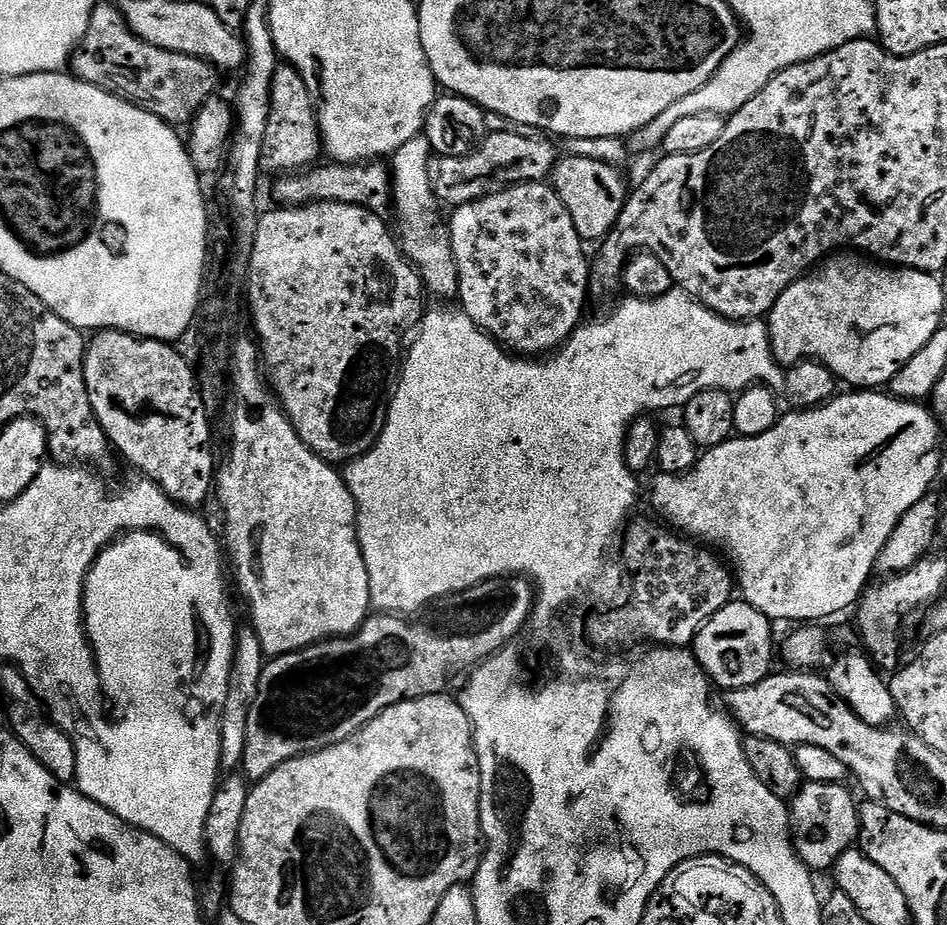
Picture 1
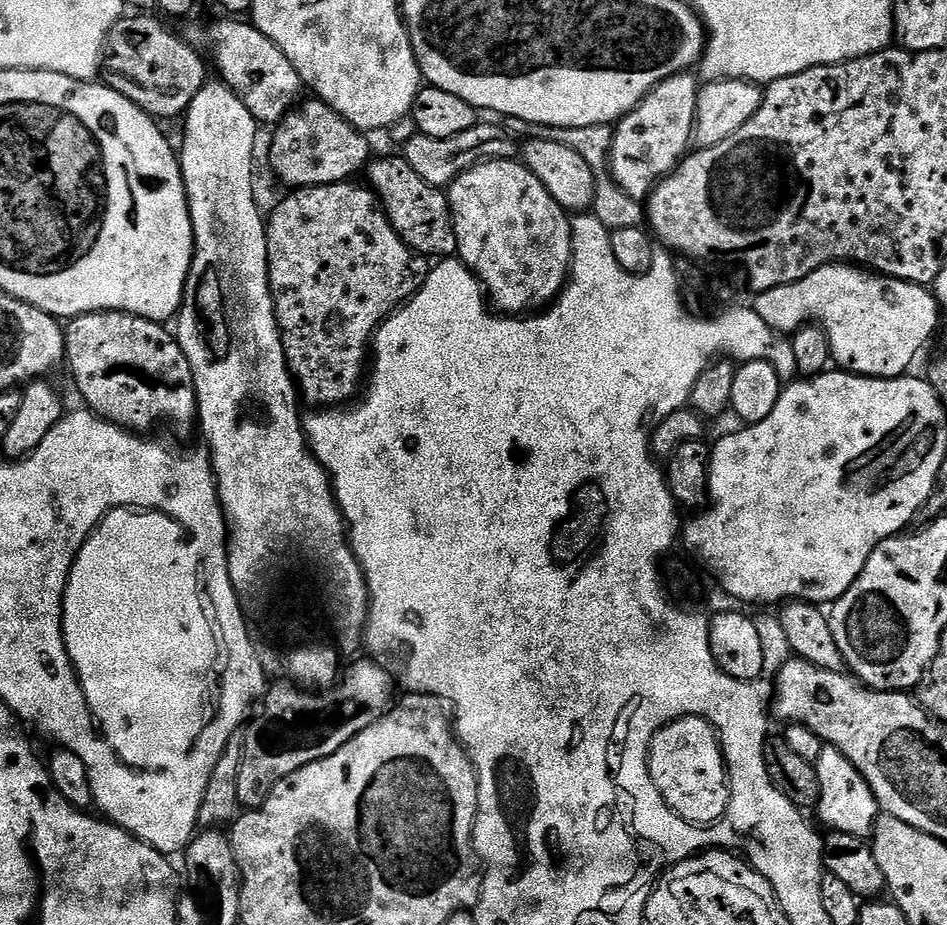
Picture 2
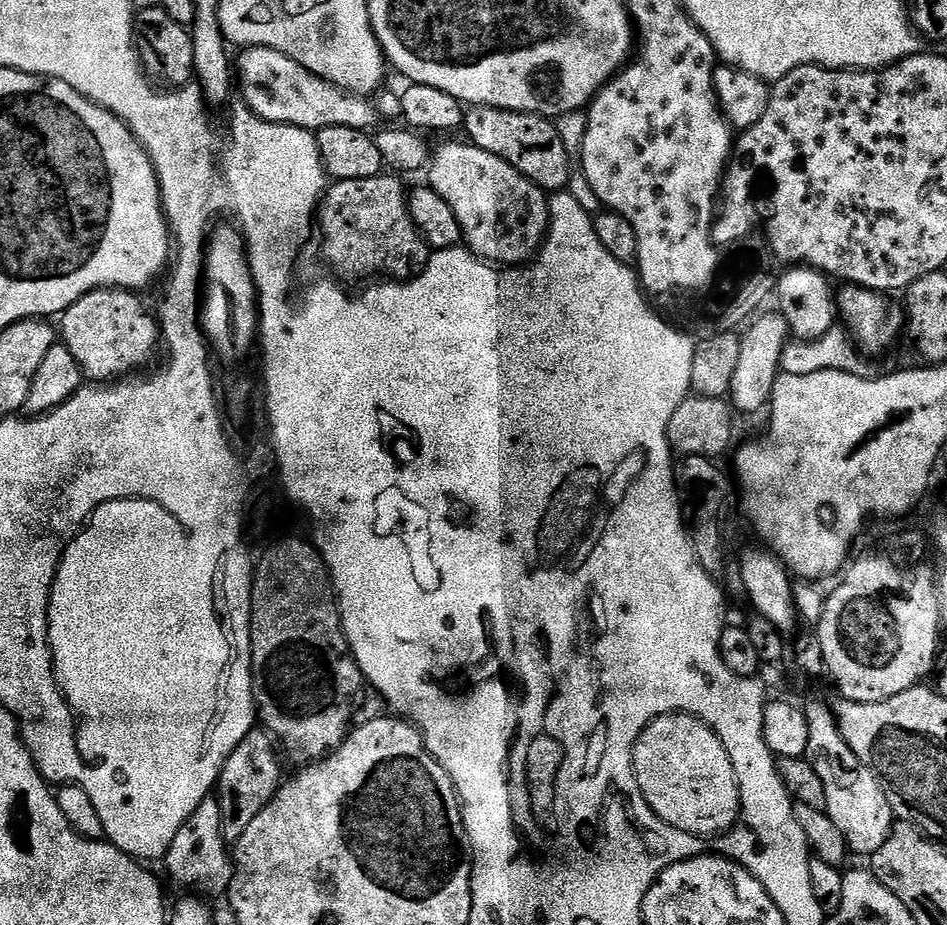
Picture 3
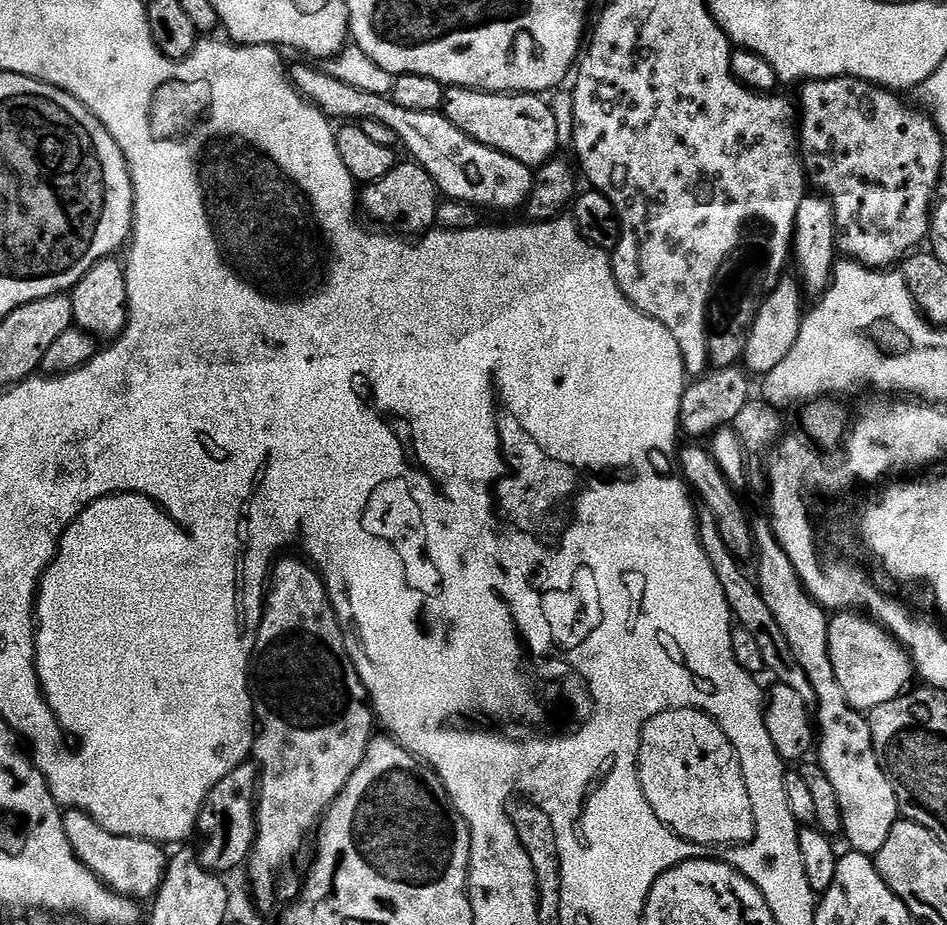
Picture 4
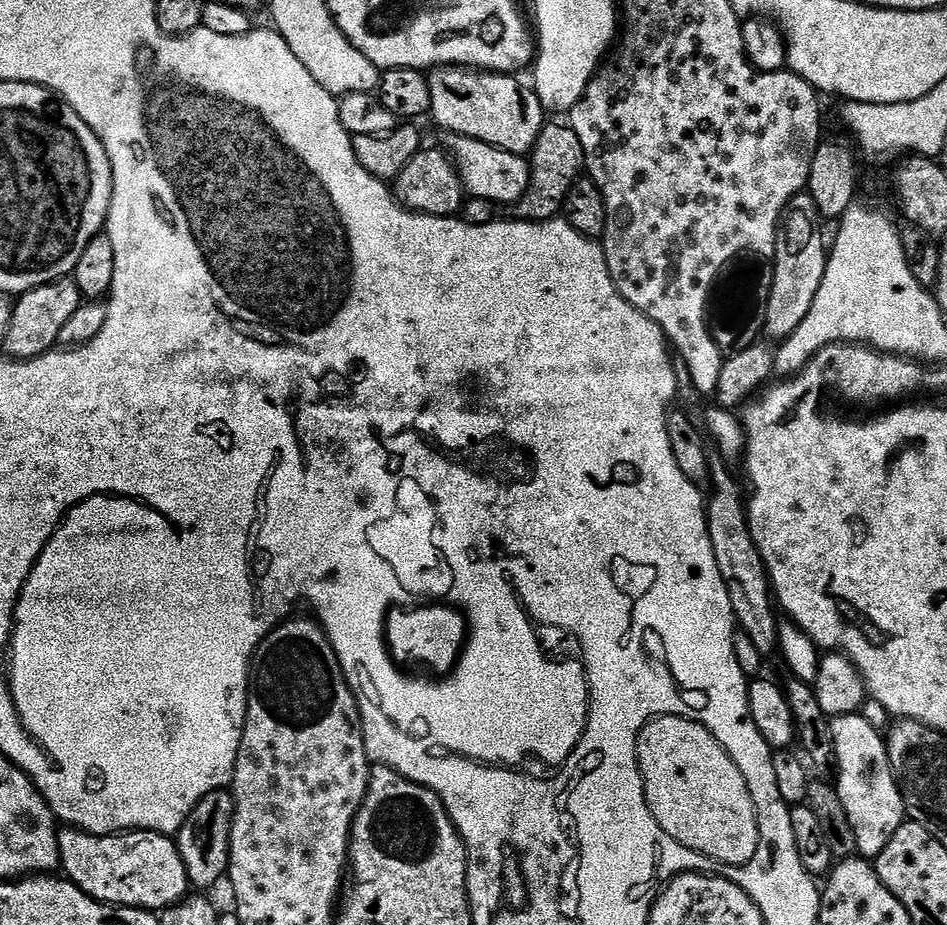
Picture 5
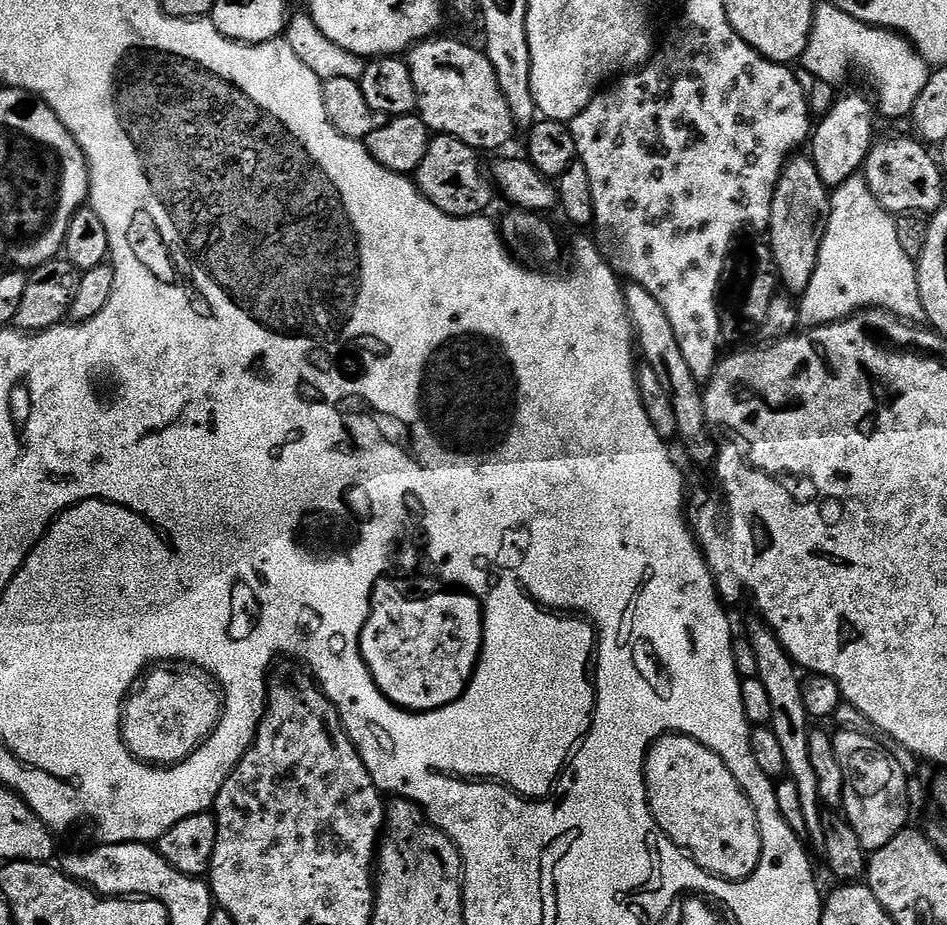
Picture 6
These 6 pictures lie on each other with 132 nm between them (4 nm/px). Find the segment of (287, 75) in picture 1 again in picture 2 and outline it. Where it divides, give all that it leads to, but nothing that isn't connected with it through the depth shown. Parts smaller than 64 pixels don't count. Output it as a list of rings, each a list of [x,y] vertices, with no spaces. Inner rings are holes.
[[[319,98],[305,99],[297,103],[292,111],[275,125],[272,136],[272,145],[268,148],[268,160],[272,163],[272,172],[284,184],[289,184],[289,189],[297,188],[317,188],[327,184],[343,184],[351,181],[355,172],[363,173],[370,163],[368,156],[369,137],[360,129],[355,128],[350,122],[346,122],[344,116],[340,116],[336,111],[325,104]]]

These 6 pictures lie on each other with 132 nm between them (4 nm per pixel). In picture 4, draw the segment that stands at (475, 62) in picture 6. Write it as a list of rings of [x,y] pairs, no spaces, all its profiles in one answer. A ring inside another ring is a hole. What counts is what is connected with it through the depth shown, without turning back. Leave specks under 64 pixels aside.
[[[449,87],[444,94],[443,114],[462,134],[522,162],[530,169],[538,169],[557,155],[556,150],[561,147],[558,140],[557,123],[551,113],[549,101],[543,95],[531,92],[482,92],[475,88]]]

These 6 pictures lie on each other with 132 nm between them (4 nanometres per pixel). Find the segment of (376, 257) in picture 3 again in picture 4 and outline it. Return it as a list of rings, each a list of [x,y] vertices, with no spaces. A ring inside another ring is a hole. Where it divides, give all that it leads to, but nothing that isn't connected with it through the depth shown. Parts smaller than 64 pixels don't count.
[[[397,163],[390,174],[386,174],[386,178],[378,178],[378,182],[363,185],[358,204],[363,215],[365,212],[370,219],[385,224],[388,227],[385,229],[404,238],[419,238],[437,227],[436,215],[442,203],[442,193],[422,165],[407,163]]]

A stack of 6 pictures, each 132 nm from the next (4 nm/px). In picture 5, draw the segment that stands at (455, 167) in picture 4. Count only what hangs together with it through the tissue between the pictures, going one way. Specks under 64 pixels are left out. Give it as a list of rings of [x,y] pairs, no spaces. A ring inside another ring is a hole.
[[[448,134],[443,138],[445,139],[442,141],[443,147],[456,163],[460,181],[464,183],[465,193],[469,197],[483,200],[492,206],[497,206],[496,204],[512,206],[524,197],[524,191],[527,190],[532,177],[529,161],[525,157],[515,156],[469,136]]]

